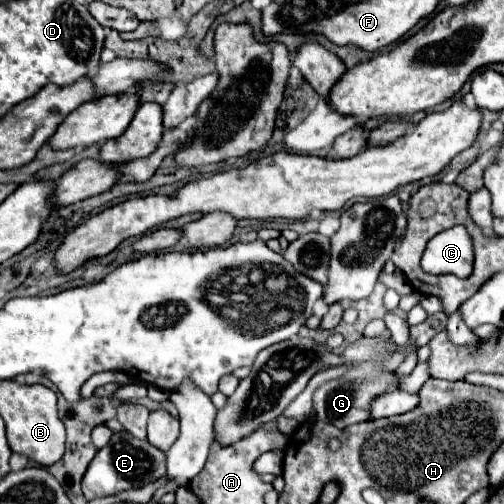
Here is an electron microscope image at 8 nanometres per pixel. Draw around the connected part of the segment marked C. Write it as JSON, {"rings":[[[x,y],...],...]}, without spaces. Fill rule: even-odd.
{"rings":[[[465,226],[443,230],[427,244],[421,266],[429,274],[457,274],[467,278],[473,270],[472,244]]]}

